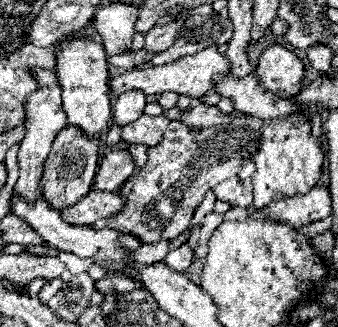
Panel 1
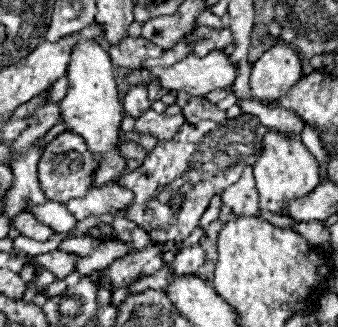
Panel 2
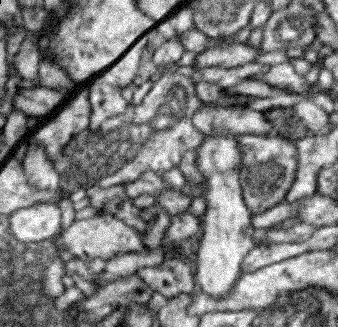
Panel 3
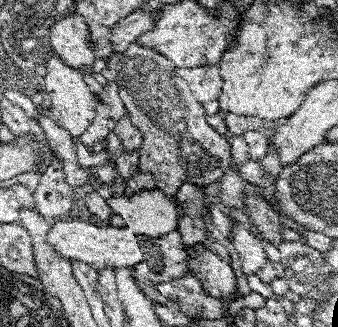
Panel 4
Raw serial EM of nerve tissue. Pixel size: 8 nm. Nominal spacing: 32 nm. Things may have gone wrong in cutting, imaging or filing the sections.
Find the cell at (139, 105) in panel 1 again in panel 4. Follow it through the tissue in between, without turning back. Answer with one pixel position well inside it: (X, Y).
(99, 207)

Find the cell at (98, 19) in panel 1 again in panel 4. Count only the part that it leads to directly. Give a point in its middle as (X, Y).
(5, 207)

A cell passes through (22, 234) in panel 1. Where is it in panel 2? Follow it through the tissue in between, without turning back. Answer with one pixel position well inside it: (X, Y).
(27, 224)

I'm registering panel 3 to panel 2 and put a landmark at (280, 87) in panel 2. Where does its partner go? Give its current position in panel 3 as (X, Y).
(35, 208)

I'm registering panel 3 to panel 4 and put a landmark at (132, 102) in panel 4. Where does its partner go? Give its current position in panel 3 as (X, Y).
(110, 177)

